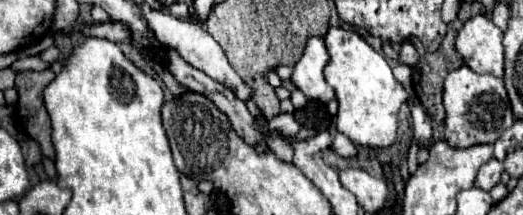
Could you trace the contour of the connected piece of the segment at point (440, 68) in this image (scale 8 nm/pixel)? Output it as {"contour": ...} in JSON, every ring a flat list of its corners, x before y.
{"contour":[[451,24,447,30,447,36,443,40,443,44,439,46,439,50,435,54,427,54,423,44,417,38,407,38,419,52,421,62,413,72,413,90,419,96,421,104,425,106,427,114,435,120,435,122,443,122,445,120,445,110,443,110,443,80,447,78,447,74,455,68,459,68,463,64,463,60,457,56,453,44,455,44,455,36,457,36,457,28]]}

